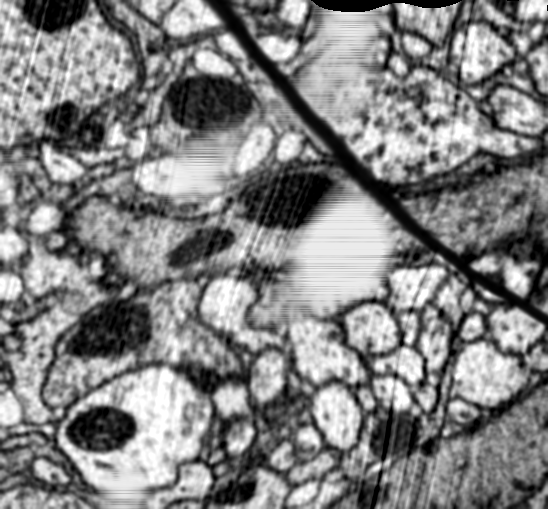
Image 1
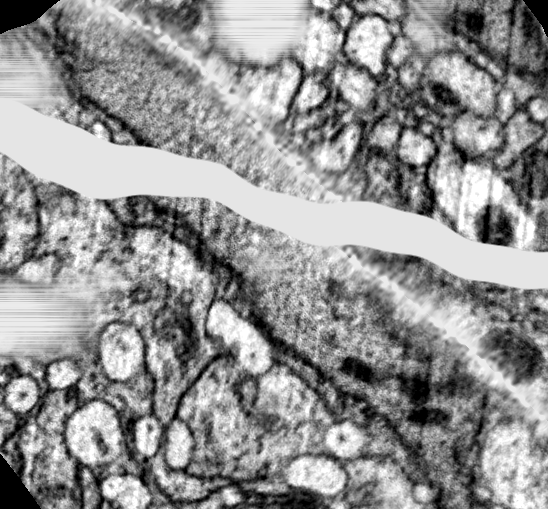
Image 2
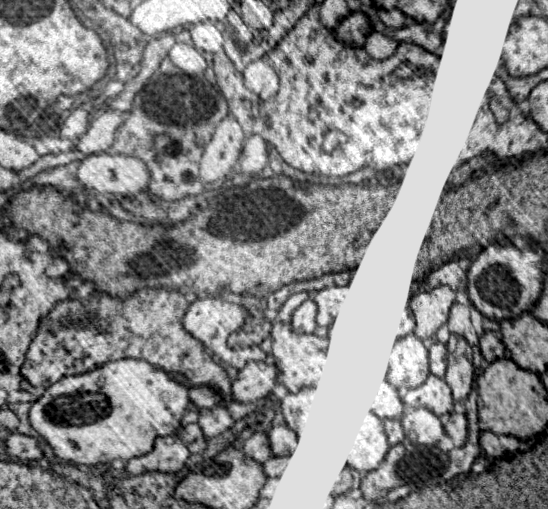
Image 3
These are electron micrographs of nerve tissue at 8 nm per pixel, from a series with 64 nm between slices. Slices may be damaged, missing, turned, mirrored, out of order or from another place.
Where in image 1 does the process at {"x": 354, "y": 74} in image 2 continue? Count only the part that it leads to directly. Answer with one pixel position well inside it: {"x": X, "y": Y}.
{"x": 269, "y": 376}

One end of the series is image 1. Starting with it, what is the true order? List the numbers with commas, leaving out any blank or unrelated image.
1, 3, 2

